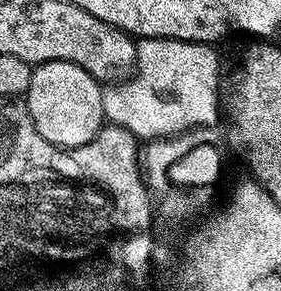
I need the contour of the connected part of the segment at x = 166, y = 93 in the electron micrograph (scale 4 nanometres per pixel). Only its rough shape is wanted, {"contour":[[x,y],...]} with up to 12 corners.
{"contour":[[141,38],[103,117],[136,140],[221,118],[214,45]]}

